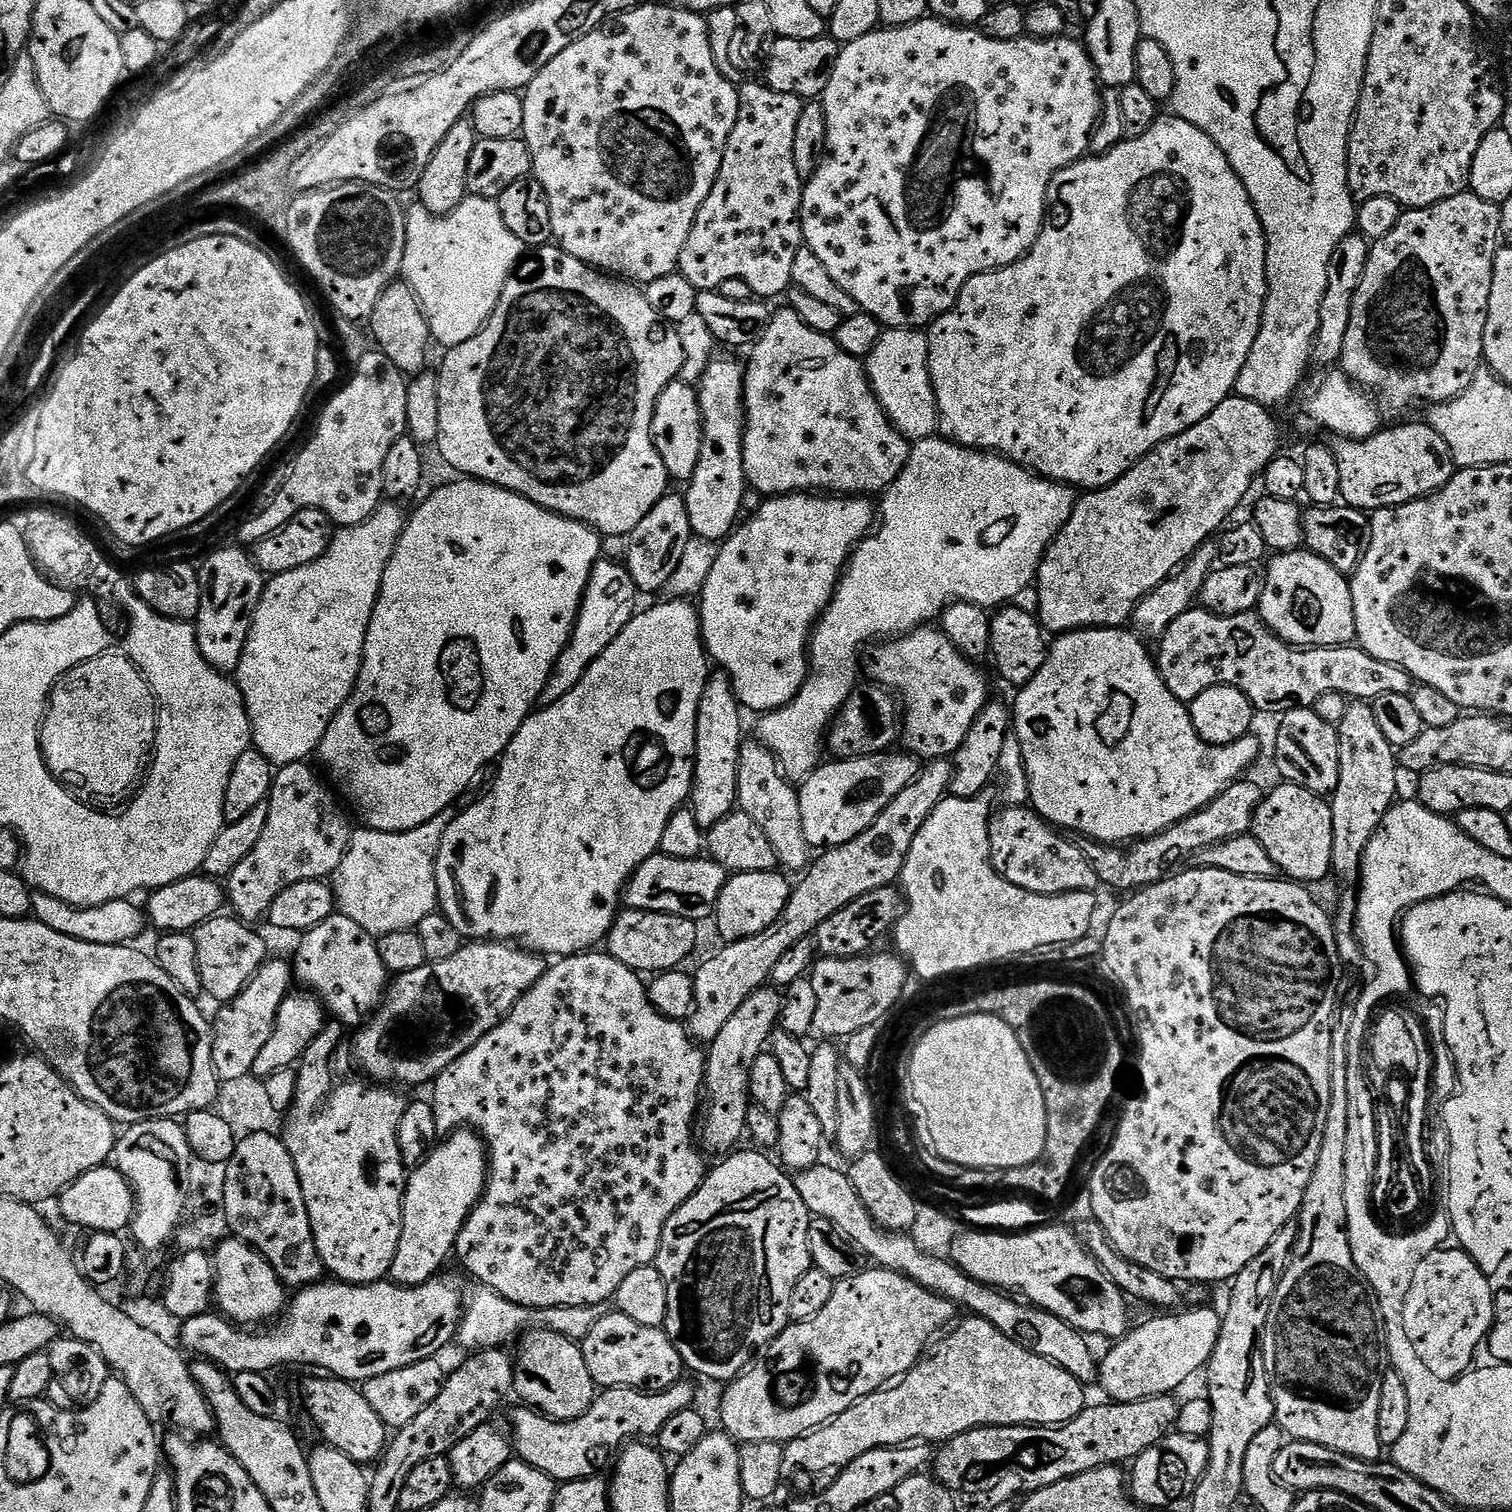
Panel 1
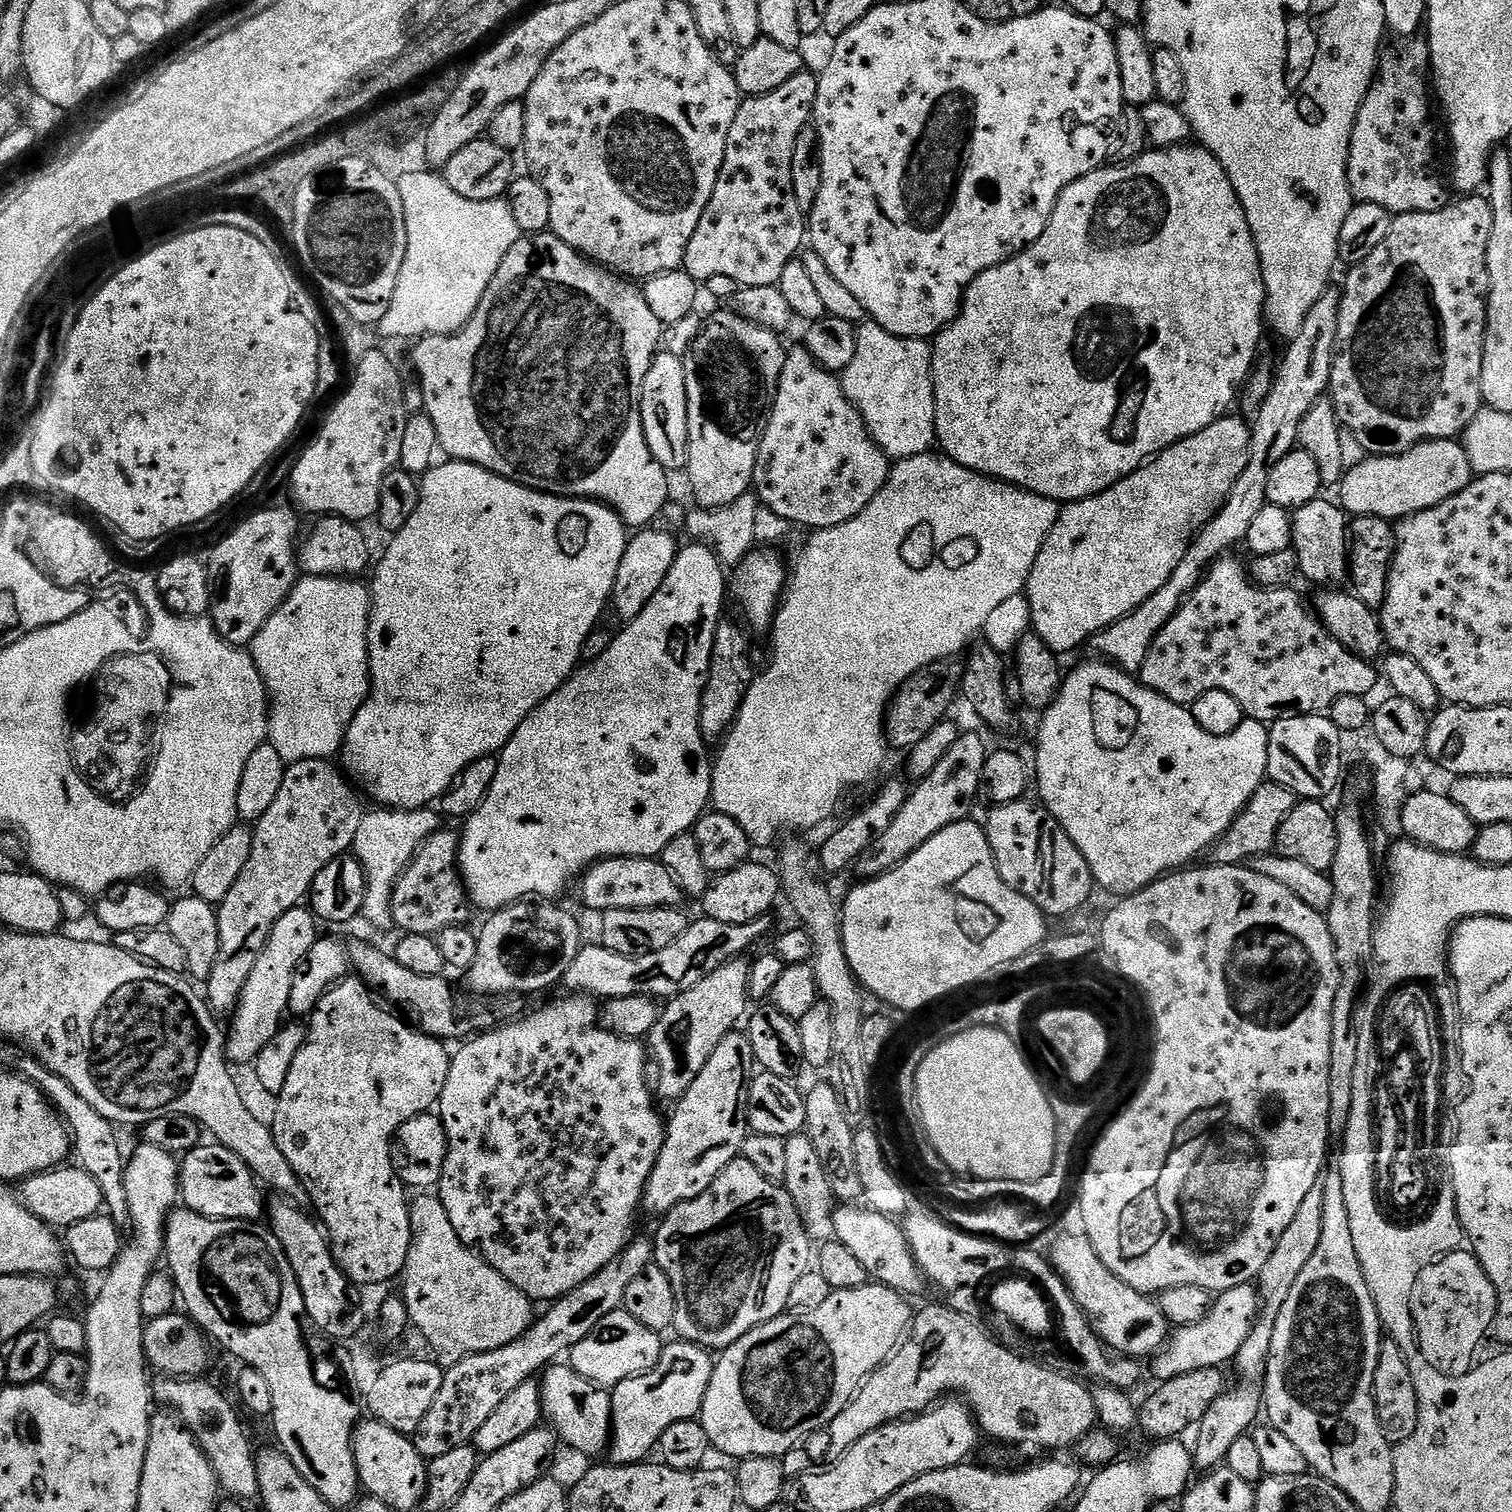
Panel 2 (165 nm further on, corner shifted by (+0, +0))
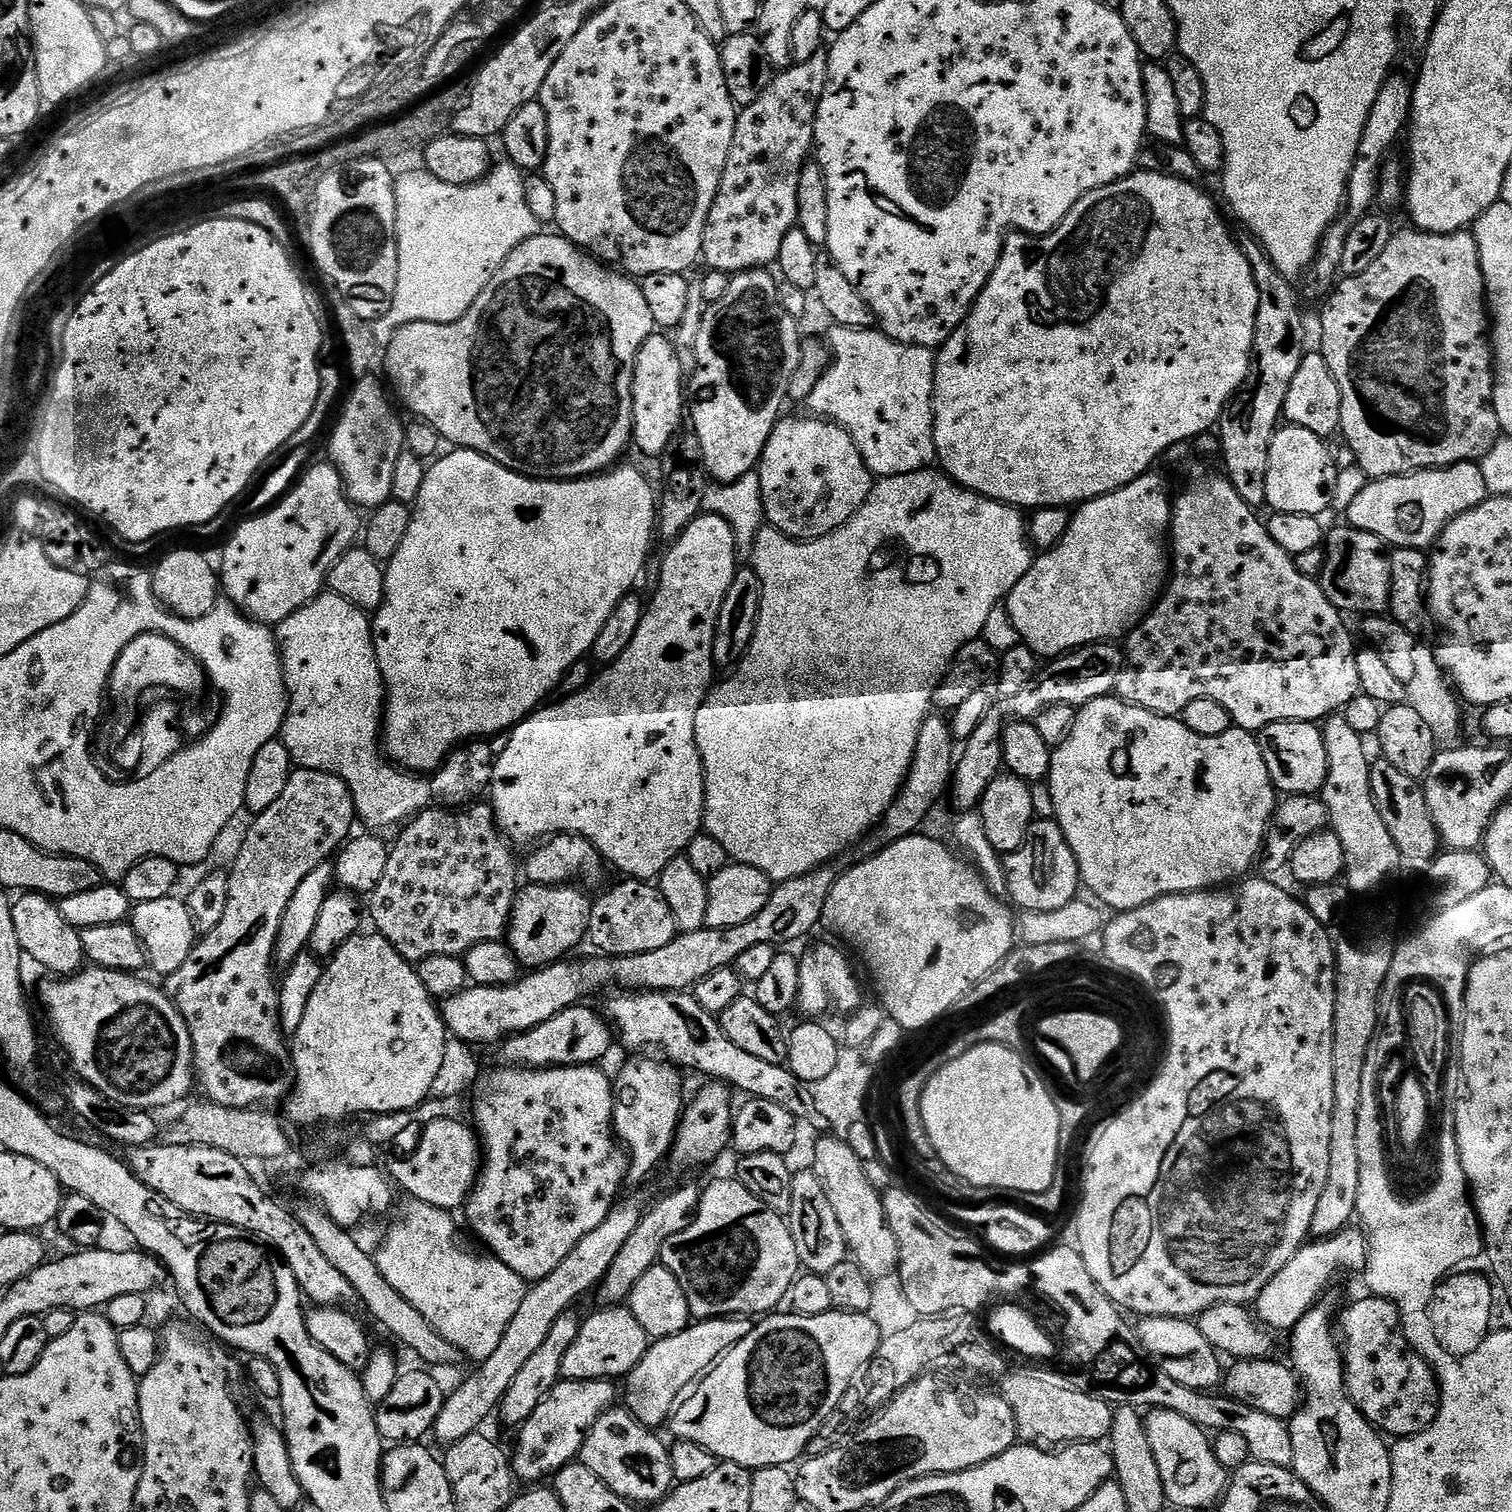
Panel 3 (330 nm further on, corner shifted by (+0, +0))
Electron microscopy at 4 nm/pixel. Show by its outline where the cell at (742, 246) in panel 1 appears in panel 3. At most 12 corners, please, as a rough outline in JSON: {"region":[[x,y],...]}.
{"region":[[828,52],[739,109],[700,254],[776,264],[797,227]]}

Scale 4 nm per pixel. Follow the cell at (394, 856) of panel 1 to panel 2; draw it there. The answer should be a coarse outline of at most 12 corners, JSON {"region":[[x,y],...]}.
{"region":[[435,807],[369,811],[351,851],[366,874],[363,919],[392,923],[392,891],[441,831]]}

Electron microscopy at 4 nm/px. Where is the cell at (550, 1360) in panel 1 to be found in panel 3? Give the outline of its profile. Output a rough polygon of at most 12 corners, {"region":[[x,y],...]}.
{"region":[[613,1406],[578,1460],[614,1494],[655,1506],[672,1491],[670,1448]]}

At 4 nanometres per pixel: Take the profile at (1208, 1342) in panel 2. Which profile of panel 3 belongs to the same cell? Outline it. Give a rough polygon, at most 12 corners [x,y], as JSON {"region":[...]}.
{"region":[[1356,1226],[1316,1238],[1254,1301],[1257,1321],[1291,1333],[1332,1279],[1359,1273]]}

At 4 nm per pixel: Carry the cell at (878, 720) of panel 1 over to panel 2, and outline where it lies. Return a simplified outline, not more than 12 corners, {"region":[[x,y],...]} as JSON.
{"region":[[961,665],[908,679],[888,705],[889,745],[910,750],[946,720]]}

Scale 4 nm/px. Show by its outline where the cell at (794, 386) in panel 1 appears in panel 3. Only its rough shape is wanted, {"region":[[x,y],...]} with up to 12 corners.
{"region":[[776,421],[758,465],[765,521],[841,528],[874,483],[841,424]]}

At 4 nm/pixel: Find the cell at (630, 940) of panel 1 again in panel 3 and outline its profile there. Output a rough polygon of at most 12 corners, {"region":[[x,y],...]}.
{"region":[[621,879],[592,902],[597,953],[650,954],[677,936],[659,887]]}

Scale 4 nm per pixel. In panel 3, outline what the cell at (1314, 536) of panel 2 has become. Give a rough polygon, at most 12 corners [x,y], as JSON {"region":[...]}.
{"region":[[1351,526],[1322,545],[1322,590],[1341,613],[1383,613],[1392,562]]}

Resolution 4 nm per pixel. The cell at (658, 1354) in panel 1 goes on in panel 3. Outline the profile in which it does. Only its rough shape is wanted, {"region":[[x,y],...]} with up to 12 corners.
{"region":[[626,1306],[585,1319],[565,1380],[627,1377],[650,1337]]}

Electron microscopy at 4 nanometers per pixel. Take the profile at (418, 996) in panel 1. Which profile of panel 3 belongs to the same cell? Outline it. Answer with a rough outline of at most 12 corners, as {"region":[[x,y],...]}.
{"region":[[528,884],[506,943],[521,966],[563,961],[588,934],[593,897]]}

